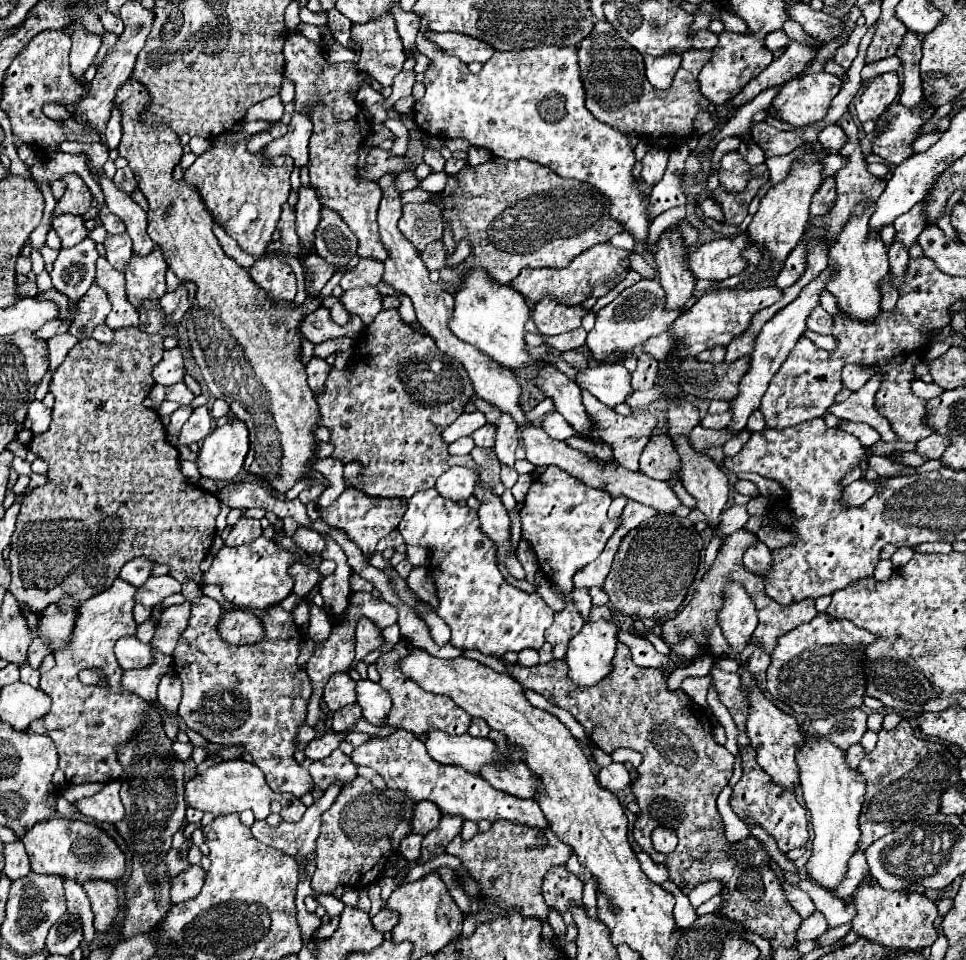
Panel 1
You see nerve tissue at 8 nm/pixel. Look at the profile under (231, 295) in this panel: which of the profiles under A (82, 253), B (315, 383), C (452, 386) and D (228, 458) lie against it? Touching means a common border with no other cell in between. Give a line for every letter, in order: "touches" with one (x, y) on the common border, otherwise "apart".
A: apart
B: touches (306, 381)
C: touches (317, 408)
D: touches (248, 435)

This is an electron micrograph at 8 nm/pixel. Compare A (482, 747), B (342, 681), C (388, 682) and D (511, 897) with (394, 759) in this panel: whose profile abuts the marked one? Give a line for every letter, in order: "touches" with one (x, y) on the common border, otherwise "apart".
A: touches (446, 764)
B: apart
C: touches (406, 730)
D: touches (520, 824)

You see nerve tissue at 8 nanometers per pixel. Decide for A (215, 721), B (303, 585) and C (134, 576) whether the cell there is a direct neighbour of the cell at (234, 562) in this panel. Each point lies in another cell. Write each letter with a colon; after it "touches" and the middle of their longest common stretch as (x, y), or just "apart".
A: touches (271, 604)
B: touches (291, 575)
C: apart

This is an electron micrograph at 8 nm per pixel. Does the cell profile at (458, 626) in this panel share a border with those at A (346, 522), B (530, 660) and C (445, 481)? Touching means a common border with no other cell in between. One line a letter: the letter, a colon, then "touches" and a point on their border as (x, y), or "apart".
A: touches (403, 515)
B: touches (528, 648)
C: touches (444, 496)

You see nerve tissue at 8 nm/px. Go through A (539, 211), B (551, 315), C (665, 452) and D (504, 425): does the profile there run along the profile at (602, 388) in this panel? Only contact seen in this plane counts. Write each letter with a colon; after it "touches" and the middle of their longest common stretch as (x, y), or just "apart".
A: apart
B: apart
C: apart
D: apart

